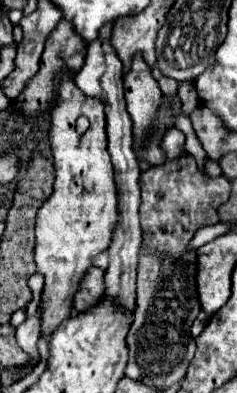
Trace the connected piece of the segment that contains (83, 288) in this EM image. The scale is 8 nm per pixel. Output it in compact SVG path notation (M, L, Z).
M90 268L88 276L84 278L84 284L80 284L80 292L74 296L74 308L78 312L88 310L94 306L104 294L104 272L98 268Z

